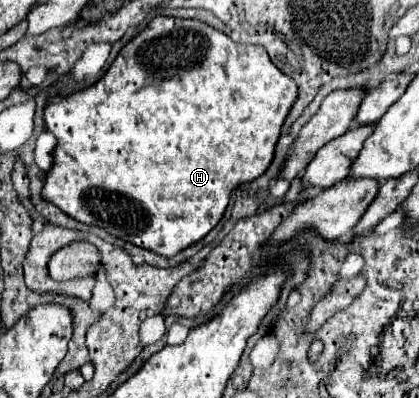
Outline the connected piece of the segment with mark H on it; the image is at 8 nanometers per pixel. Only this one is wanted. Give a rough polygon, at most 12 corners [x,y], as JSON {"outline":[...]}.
{"outline":[[154,17],[50,97],[42,197],[164,257],[272,161],[296,83]]}

